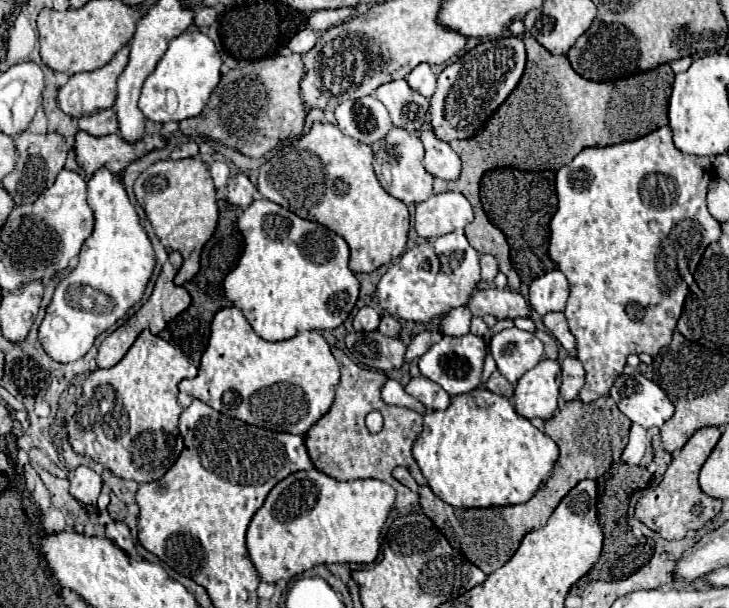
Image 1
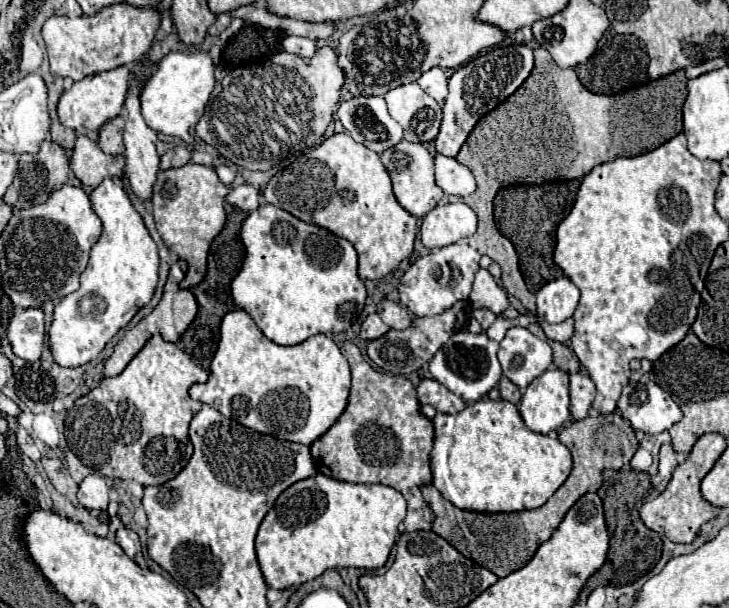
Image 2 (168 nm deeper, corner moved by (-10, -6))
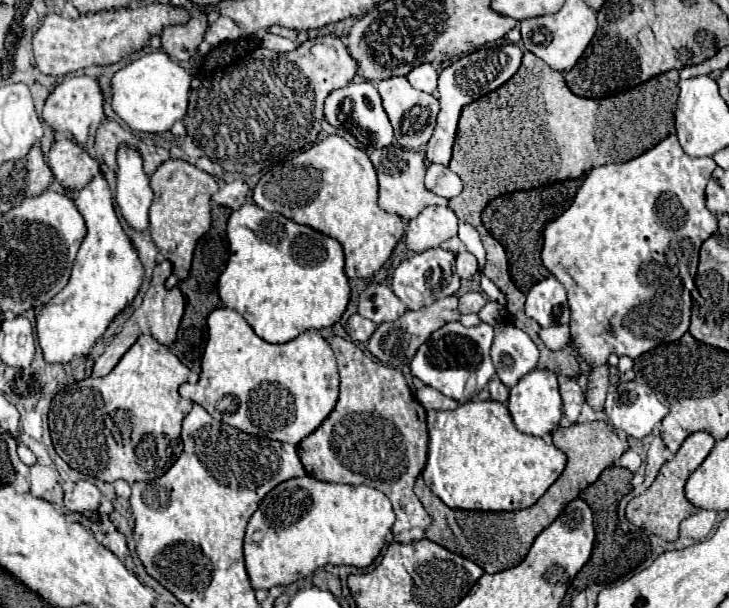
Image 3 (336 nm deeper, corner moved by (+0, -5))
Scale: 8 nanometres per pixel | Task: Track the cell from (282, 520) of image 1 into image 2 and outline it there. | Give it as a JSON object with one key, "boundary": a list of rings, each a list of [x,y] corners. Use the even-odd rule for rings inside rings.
{"boundary":[[[317,474],[289,486],[275,502],[275,506],[263,518],[255,550],[259,558],[261,572],[269,588],[285,590],[289,586],[299,586],[307,580],[321,576],[329,568],[365,568],[375,570],[385,566],[391,546],[399,536],[399,522],[405,518],[405,498],[391,486],[383,484],[349,484],[339,482],[329,476]]]}

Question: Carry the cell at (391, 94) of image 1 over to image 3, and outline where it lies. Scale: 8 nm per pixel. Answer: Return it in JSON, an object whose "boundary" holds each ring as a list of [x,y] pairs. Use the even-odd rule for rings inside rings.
{"boundary":[[[389,77],[389,79],[383,79],[377,83],[377,89],[383,97],[383,107],[389,115],[389,121],[395,129],[395,139],[401,147],[407,147],[407,149],[421,149],[429,143],[433,131],[435,131],[435,125],[437,125],[437,113],[439,113],[439,101],[429,95],[429,93],[423,93],[419,89],[415,89],[407,77]]]}

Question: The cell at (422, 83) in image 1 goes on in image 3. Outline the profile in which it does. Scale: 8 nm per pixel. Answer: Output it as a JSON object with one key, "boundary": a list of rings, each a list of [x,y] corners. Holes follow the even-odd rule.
{"boundary":[[[423,63],[423,65],[415,67],[413,71],[409,71],[407,81],[419,91],[425,91],[431,95],[437,93],[437,71],[433,69],[431,63]]]}

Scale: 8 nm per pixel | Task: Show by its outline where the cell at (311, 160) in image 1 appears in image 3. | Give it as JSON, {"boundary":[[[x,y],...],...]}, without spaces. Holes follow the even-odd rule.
{"boundary":[[[329,135],[321,143],[311,149],[299,153],[295,159],[287,161],[281,169],[267,171],[257,187],[253,189],[253,201],[265,211],[277,211],[287,219],[309,225],[315,231],[321,231],[333,239],[337,239],[345,249],[345,275],[349,279],[367,279],[389,259],[393,247],[403,237],[403,223],[399,215],[391,215],[377,205],[377,173],[365,151],[349,145],[339,135]]]}

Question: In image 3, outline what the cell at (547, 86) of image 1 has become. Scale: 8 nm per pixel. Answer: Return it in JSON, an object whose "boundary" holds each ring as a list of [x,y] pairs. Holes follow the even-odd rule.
{"boundary":[[[527,51],[521,67],[513,79],[509,79],[509,83],[475,99],[461,111],[449,169],[461,177],[463,191],[449,201],[449,207],[461,221],[471,223],[479,231],[487,251],[483,271],[507,297],[507,311],[513,325],[523,329],[537,343],[541,351],[539,367],[543,369],[565,377],[573,377],[579,371],[577,357],[571,349],[551,351],[539,339],[541,327],[523,313],[525,295],[513,285],[505,249],[487,233],[481,213],[489,201],[503,193],[529,191],[555,182],[577,179],[593,167],[631,161],[653,149],[665,137],[676,133],[673,113],[679,95],[677,81],[679,73],[667,71],[627,91],[623,105],[609,99],[601,99],[597,103],[595,99],[581,99],[573,95],[559,71],[553,71],[545,61]]]}

